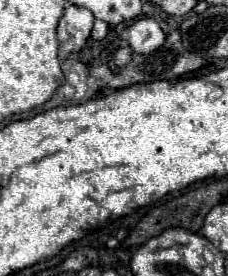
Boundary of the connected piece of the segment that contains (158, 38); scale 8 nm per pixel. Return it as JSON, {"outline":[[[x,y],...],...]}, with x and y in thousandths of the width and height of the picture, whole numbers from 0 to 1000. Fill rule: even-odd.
{"outline":[[[614,62],[561,98],[561,156],[614,199],[649,199],[658,185],[719,163],[719,141],[728,141],[728,127],[702,105],[693,76],[675,76],[658,62]]]}

